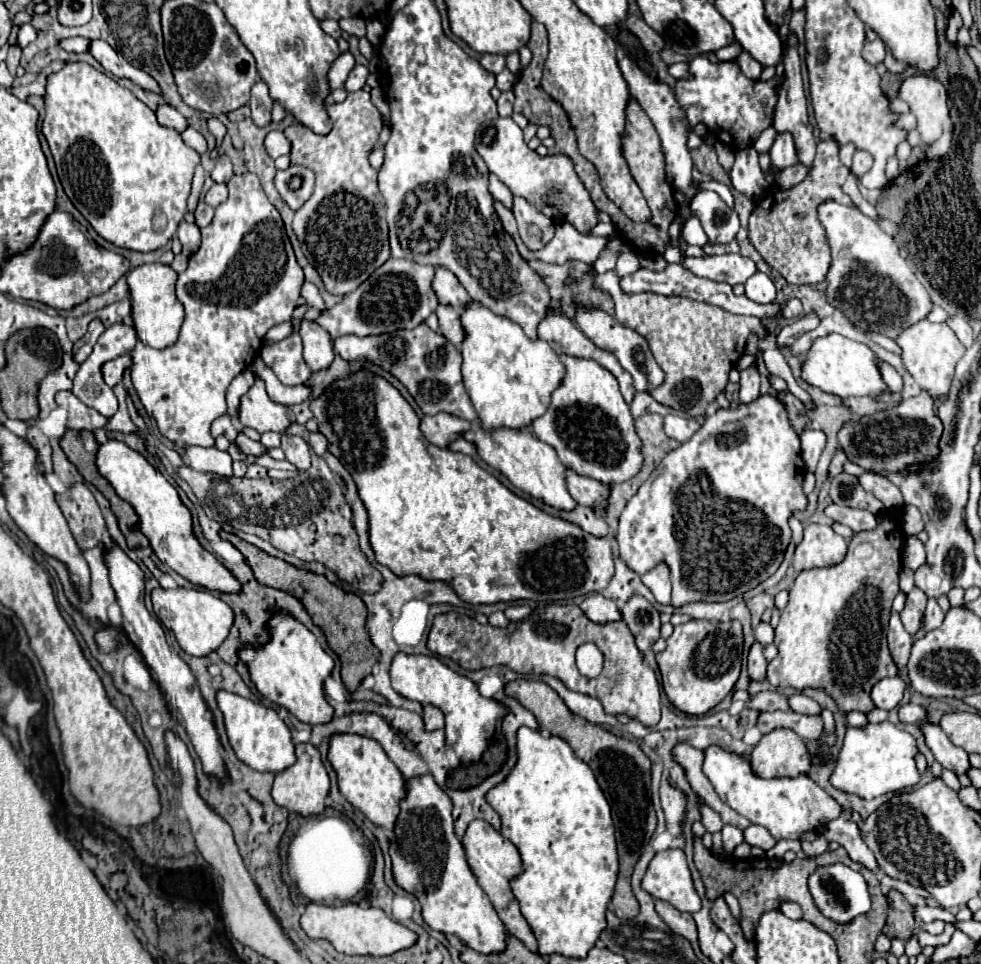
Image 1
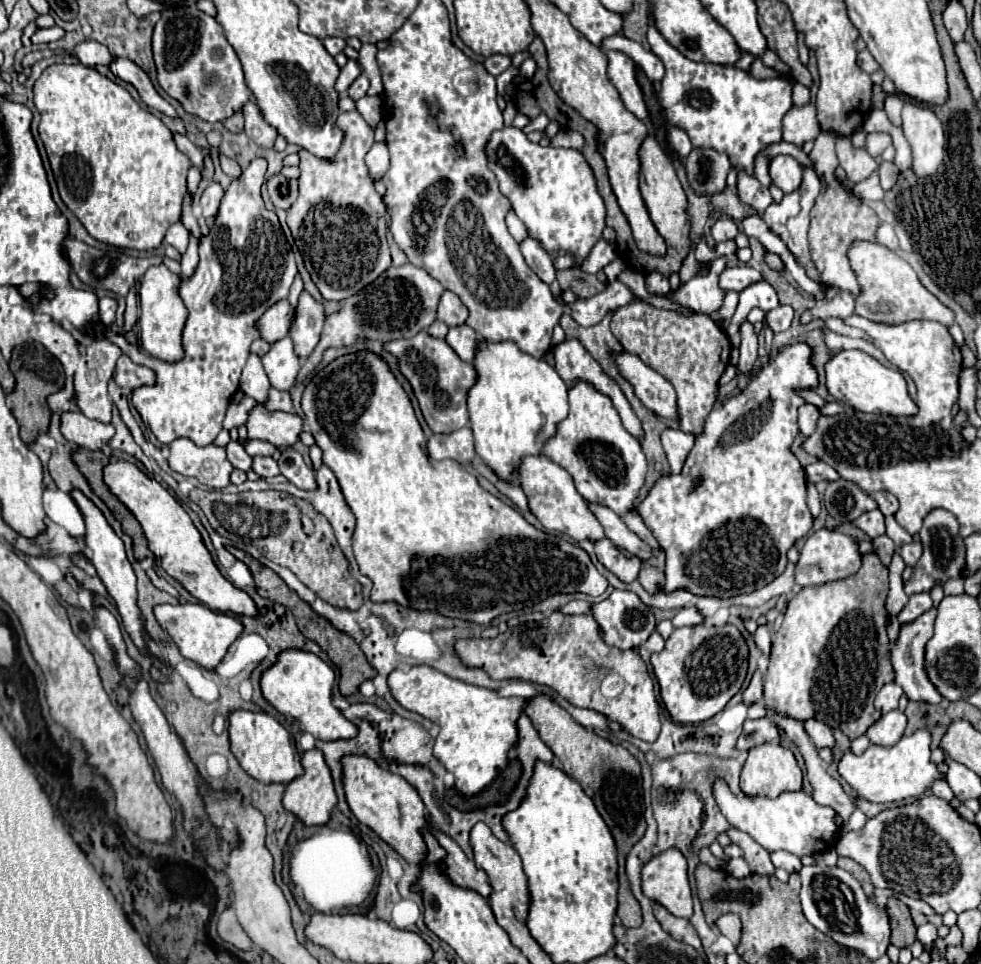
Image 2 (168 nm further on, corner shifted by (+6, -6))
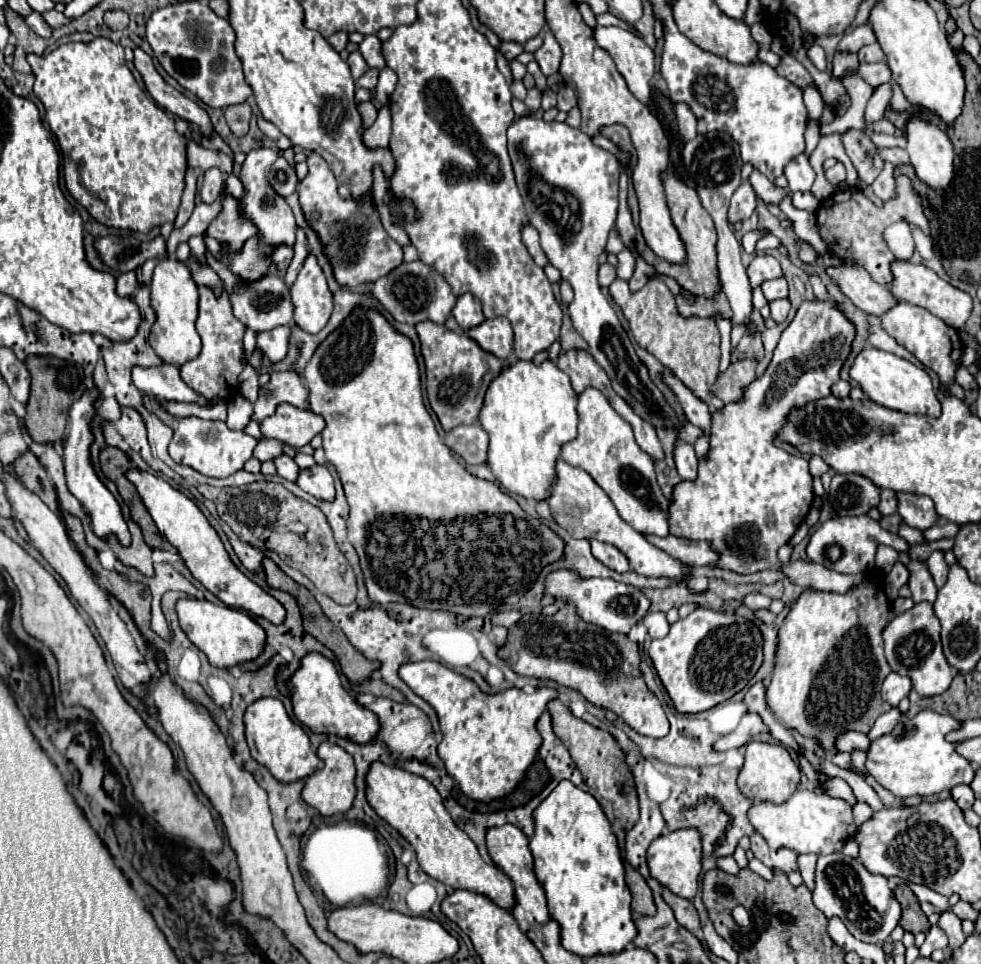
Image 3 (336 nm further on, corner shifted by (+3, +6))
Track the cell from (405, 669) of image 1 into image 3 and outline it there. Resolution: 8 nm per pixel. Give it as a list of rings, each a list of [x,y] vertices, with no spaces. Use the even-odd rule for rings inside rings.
[[[431,659],[401,665],[399,677],[437,711],[443,733],[437,751],[461,791],[475,801],[491,801],[511,793],[535,759],[541,745],[535,721],[545,711],[547,701],[557,697],[557,691],[537,687],[533,693],[525,693],[523,689],[511,687],[489,695],[475,681]]]

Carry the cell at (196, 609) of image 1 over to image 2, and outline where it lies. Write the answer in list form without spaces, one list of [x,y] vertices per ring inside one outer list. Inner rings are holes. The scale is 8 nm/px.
[[[178,603],[178,605],[158,605],[154,609],[154,615],[162,629],[170,633],[174,643],[178,645],[180,653],[198,663],[204,669],[216,669],[216,665],[224,659],[228,647],[238,639],[238,635],[244,631],[238,617],[230,617],[220,611],[212,611],[206,605],[200,603]]]

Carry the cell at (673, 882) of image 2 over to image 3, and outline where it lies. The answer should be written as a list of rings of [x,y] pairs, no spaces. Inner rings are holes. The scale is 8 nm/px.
[[[677,829],[657,837],[647,851],[647,865],[653,879],[663,887],[671,889],[675,895],[691,901],[697,893],[697,879],[701,873],[701,835],[697,829]]]

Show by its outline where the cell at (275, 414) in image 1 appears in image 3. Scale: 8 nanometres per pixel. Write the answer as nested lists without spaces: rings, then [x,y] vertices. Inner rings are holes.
[[[277,405],[273,417],[261,421],[263,437],[277,439],[291,447],[307,445],[323,427],[323,417],[309,409],[293,409],[293,405]]]

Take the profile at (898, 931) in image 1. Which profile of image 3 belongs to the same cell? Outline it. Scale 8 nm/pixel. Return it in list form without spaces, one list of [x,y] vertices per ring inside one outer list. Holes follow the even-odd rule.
[[[903,883],[903,885],[899,885],[899,887],[895,889],[895,897],[897,897],[897,901],[901,903],[901,909],[903,909],[903,917],[901,917],[899,925],[901,925],[905,931],[913,933],[913,935],[919,933],[919,931],[927,933],[931,925],[929,925],[925,913],[921,911],[921,907],[919,907],[917,897],[913,895],[913,891]]]

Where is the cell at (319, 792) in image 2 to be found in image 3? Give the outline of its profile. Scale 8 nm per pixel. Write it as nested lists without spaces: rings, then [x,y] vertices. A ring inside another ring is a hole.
[[[323,741],[317,747],[317,757],[323,761],[323,767],[317,769],[315,773],[311,773],[303,783],[303,791],[301,797],[307,805],[311,805],[313,809],[317,809],[321,815],[331,817],[335,813],[345,813],[355,797],[355,765],[353,765],[353,757],[349,753],[345,753],[339,745],[331,743],[331,741]]]

